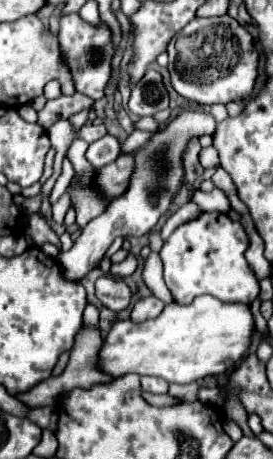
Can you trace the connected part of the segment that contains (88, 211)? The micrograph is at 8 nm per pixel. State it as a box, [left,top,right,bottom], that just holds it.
[68,140,108,228]

